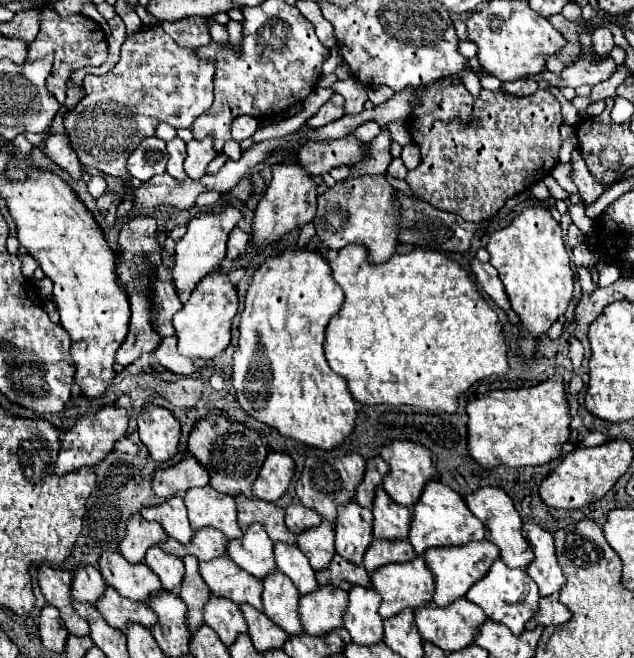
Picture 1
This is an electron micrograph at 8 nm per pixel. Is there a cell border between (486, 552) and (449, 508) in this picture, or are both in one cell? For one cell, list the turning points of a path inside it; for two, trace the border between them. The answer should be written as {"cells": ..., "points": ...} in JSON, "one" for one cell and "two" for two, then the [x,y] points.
{"cells":"two","points":[[424,557],[424,555],[428,553],[430,549],[448,548],[449,546],[464,546],[469,545],[469,542],[480,542],[485,541],[486,539]]}

